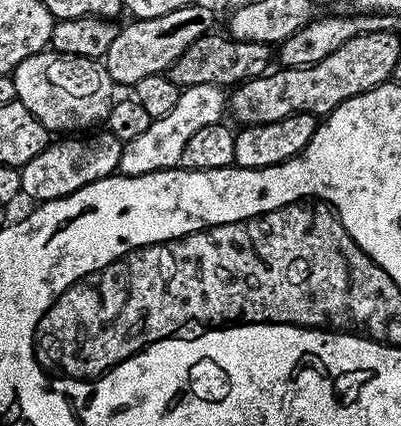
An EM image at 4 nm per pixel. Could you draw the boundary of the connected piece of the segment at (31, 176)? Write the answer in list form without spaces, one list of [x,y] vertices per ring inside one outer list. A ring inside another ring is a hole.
[[[95,130],[90,134],[71,134],[56,140],[59,141],[56,144],[55,141],[48,143],[47,148],[41,150],[41,154],[37,154],[37,158],[33,158],[19,169],[22,195],[35,200],[31,202],[56,200],[73,194],[101,178],[112,175],[121,162],[124,141],[118,140],[112,132]],[[67,138],[68,140],[63,140]]]

